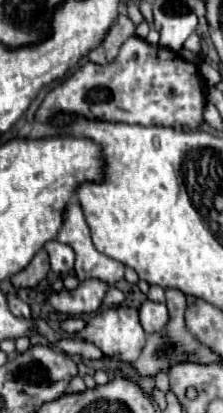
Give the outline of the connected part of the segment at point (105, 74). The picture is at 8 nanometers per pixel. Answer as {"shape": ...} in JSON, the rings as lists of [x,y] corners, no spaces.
{"shape":[[[131,37],[123,43],[119,49],[119,55],[109,63],[109,65],[95,65],[87,61],[81,65],[73,75],[63,79],[59,85],[55,85],[41,109],[37,111],[37,119],[47,123],[47,117],[53,117],[59,111],[69,111],[69,113],[79,113],[89,119],[105,119],[105,121],[123,121],[123,123],[137,123],[137,125],[163,125],[163,127],[187,127],[187,129],[197,129],[203,123],[203,107],[207,101],[207,87],[205,81],[199,73],[199,67],[181,55],[173,53],[167,47],[157,47],[149,45],[141,37]]]}

